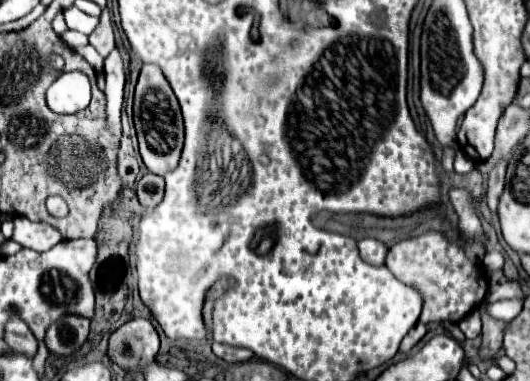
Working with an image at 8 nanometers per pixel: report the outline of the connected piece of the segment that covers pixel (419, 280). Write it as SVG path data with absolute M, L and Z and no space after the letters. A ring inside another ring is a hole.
M439 231L395 243L387 253L385 265L399 281L421 291L423 311L419 321L425 325L445 319L457 323L469 311L481 305L487 295L487 283L483 283L481 271L473 267L473 263L469 263L469 257L465 255L465 251L461 251L459 245L449 243Z

